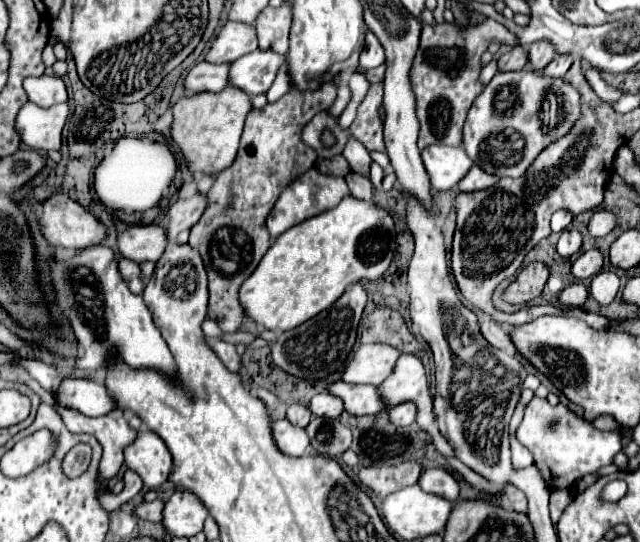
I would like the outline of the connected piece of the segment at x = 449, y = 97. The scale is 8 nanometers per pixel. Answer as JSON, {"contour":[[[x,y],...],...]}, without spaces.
{"contour":[[[487,19],[475,27],[455,27],[451,23],[439,23],[435,27],[423,25],[421,45],[411,69],[411,85],[417,97],[417,117],[421,123],[419,149],[429,145],[461,145],[461,129],[467,111],[479,89],[479,59],[487,51],[491,41],[517,47],[517,37],[495,19]]]}

